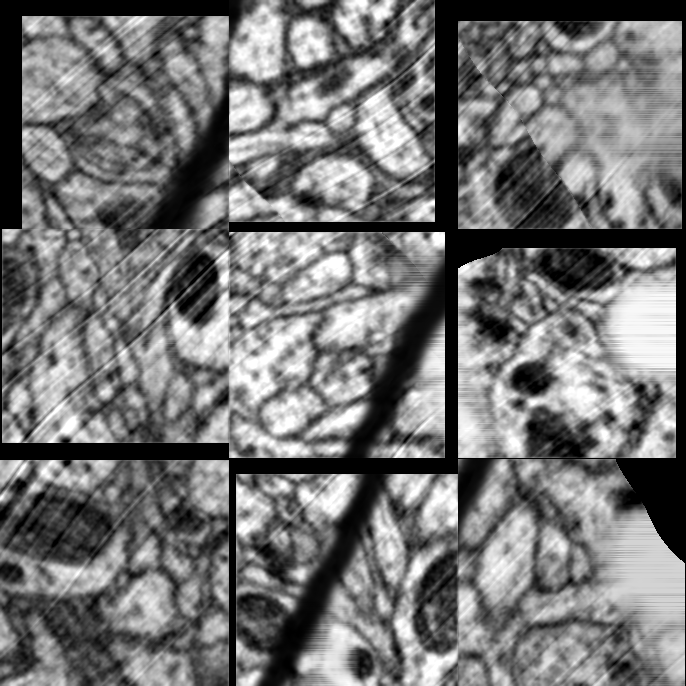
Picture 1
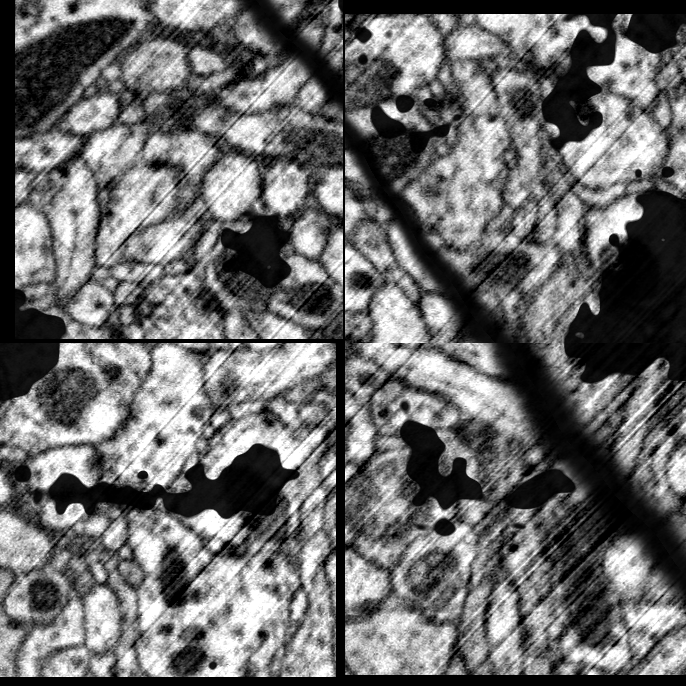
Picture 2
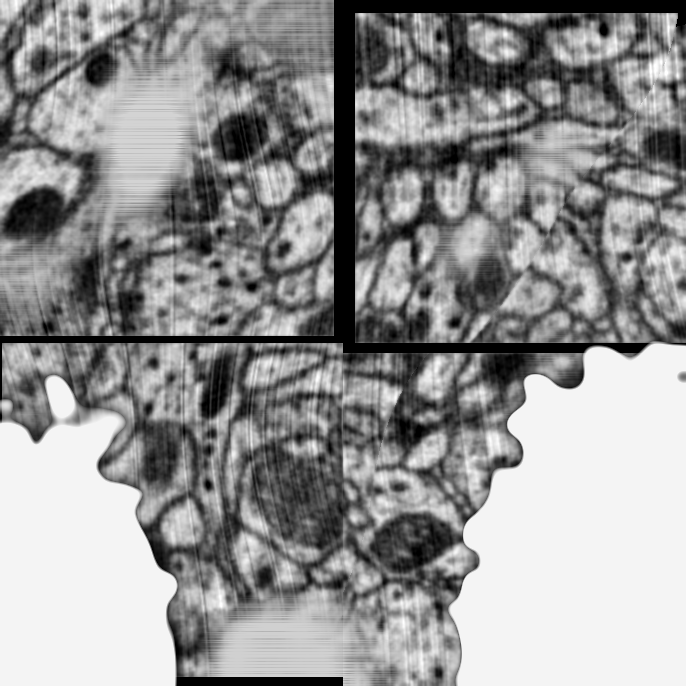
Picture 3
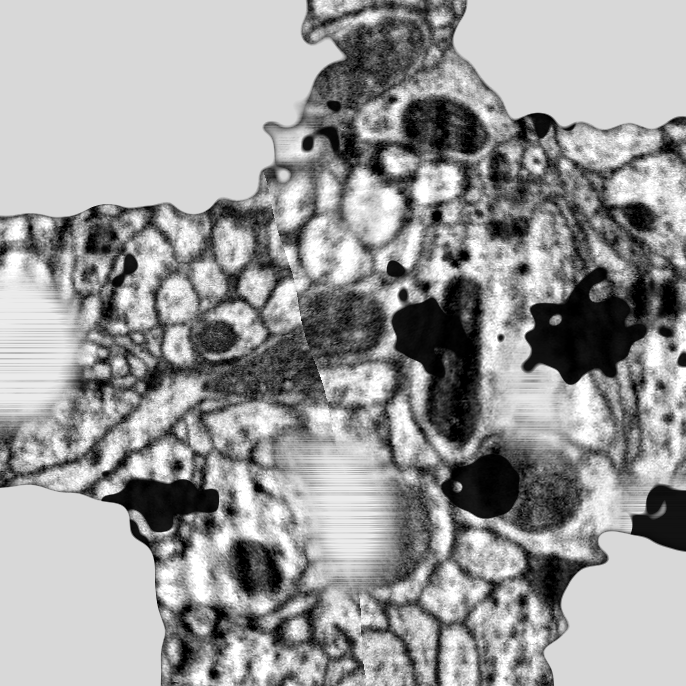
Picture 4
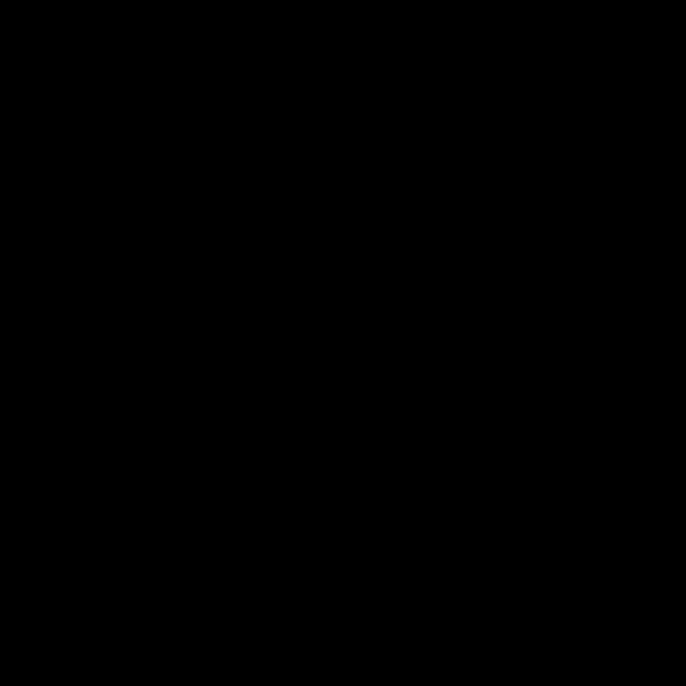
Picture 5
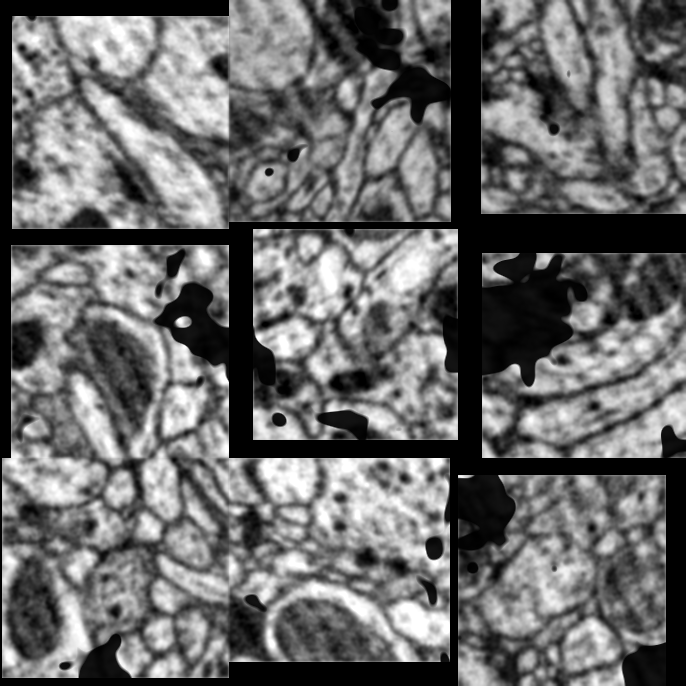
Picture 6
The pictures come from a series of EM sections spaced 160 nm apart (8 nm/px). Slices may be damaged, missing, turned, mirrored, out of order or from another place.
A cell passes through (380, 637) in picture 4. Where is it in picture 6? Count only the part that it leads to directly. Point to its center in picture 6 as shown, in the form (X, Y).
(261, 41)

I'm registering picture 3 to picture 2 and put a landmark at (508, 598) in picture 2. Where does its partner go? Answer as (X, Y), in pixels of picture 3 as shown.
(215, 603)

